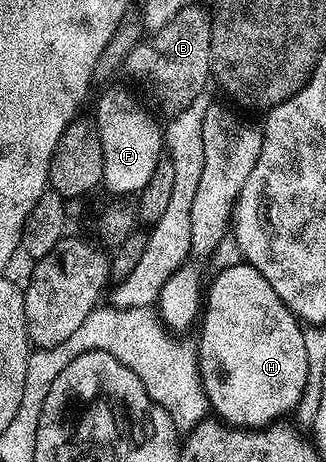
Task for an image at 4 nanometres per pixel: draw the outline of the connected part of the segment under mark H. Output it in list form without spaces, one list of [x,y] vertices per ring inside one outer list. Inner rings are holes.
[[[238,263],[239,265],[227,265],[215,278],[211,281],[211,286],[205,289],[205,308],[201,313],[201,324],[203,330],[199,333],[199,345],[197,344],[197,356],[199,359],[199,377],[203,380],[203,390],[207,396],[207,404],[212,410],[215,409],[220,418],[226,421],[226,424],[236,427],[266,427],[283,413],[290,414],[294,410],[298,401],[302,397],[303,388],[307,381],[307,372],[309,371],[309,361],[306,351],[305,329],[301,321],[294,313],[291,312],[285,302],[277,295],[277,291],[273,291],[273,287],[269,287],[269,279],[265,279],[265,275],[261,275],[261,271],[257,271],[257,267],[246,263]]]

